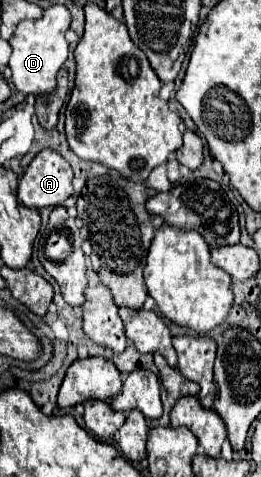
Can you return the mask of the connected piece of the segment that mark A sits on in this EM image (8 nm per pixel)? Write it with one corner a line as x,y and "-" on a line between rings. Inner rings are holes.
55,150
39,152
19,180
17,200
29,208
61,206
73,192
73,170

